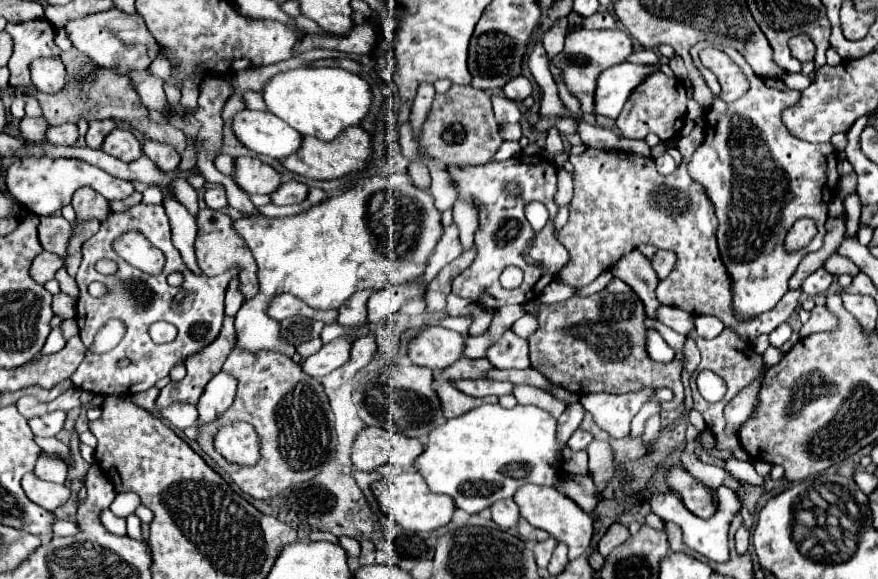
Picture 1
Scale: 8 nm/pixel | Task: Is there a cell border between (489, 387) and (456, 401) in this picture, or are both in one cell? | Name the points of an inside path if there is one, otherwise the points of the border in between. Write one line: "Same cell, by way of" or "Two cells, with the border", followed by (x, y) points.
Two cells, with the border (454, 382), (455, 387), (457, 387), (459, 391), (465, 393), (465, 395), (470, 395), (471, 397), (497, 396), (498, 398)

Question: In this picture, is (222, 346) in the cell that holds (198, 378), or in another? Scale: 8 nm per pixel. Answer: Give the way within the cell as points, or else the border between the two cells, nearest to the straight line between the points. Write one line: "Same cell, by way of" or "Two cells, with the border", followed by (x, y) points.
Same cell, by way of (205, 359)

